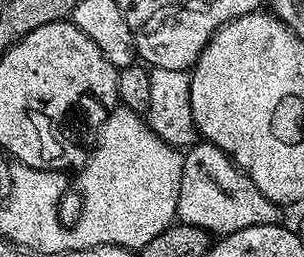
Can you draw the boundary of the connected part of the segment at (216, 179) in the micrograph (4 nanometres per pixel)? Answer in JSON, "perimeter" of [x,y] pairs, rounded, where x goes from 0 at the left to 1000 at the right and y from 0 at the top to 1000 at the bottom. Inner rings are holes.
{"perimeter":[[[655,549],[605,591],[605,650],[579,798],[579,848],[691,911],[740,918],[809,883],[934,864],[934,817],[878,774],[819,685],[766,638],[763,615],[697,553]]]}

